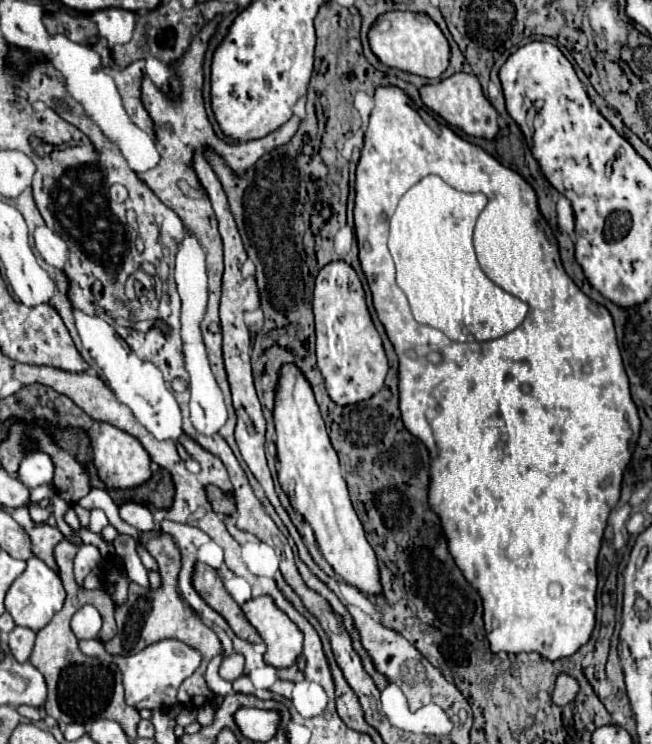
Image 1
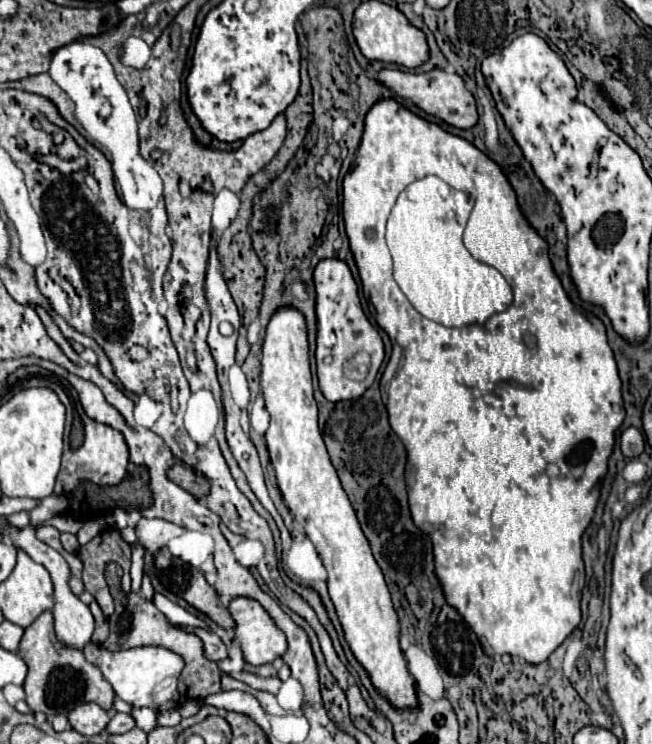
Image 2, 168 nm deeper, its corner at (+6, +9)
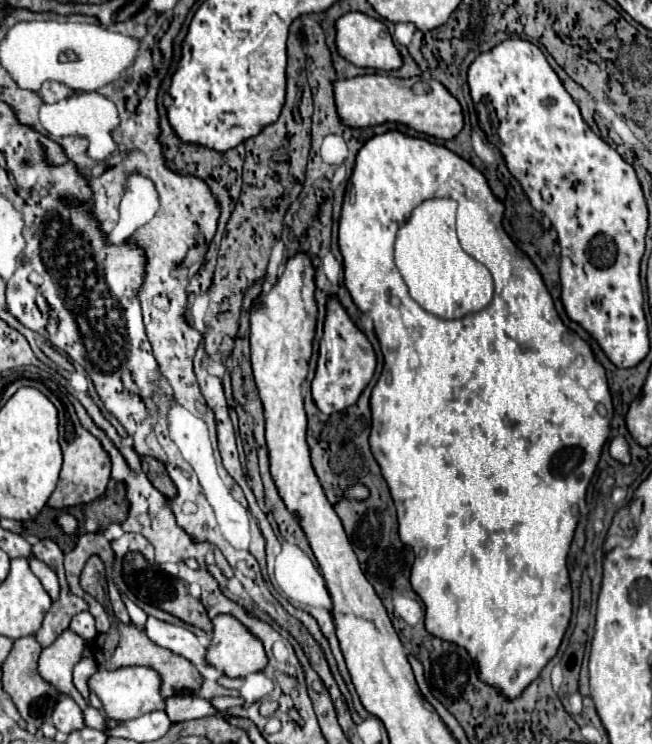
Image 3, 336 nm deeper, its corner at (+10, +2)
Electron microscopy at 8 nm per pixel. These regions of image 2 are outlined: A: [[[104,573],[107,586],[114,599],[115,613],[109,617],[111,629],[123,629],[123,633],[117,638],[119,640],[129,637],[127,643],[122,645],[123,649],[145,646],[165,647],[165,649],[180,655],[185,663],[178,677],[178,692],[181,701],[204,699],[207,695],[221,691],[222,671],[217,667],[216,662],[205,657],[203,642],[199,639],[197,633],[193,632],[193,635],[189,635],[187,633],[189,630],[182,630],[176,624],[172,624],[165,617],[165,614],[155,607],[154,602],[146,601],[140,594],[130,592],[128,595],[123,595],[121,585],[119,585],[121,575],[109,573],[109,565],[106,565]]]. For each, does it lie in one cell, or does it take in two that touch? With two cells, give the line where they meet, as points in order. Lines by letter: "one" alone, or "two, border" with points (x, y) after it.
A: one

